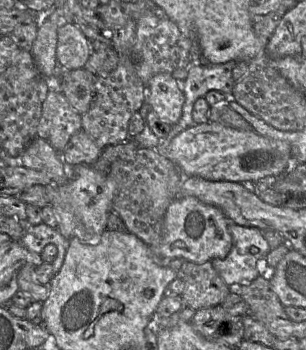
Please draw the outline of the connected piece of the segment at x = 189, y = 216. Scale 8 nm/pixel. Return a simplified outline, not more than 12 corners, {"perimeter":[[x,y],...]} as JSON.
{"perimeter":[[178,197],[161,257],[203,264],[232,247],[217,207]]}

